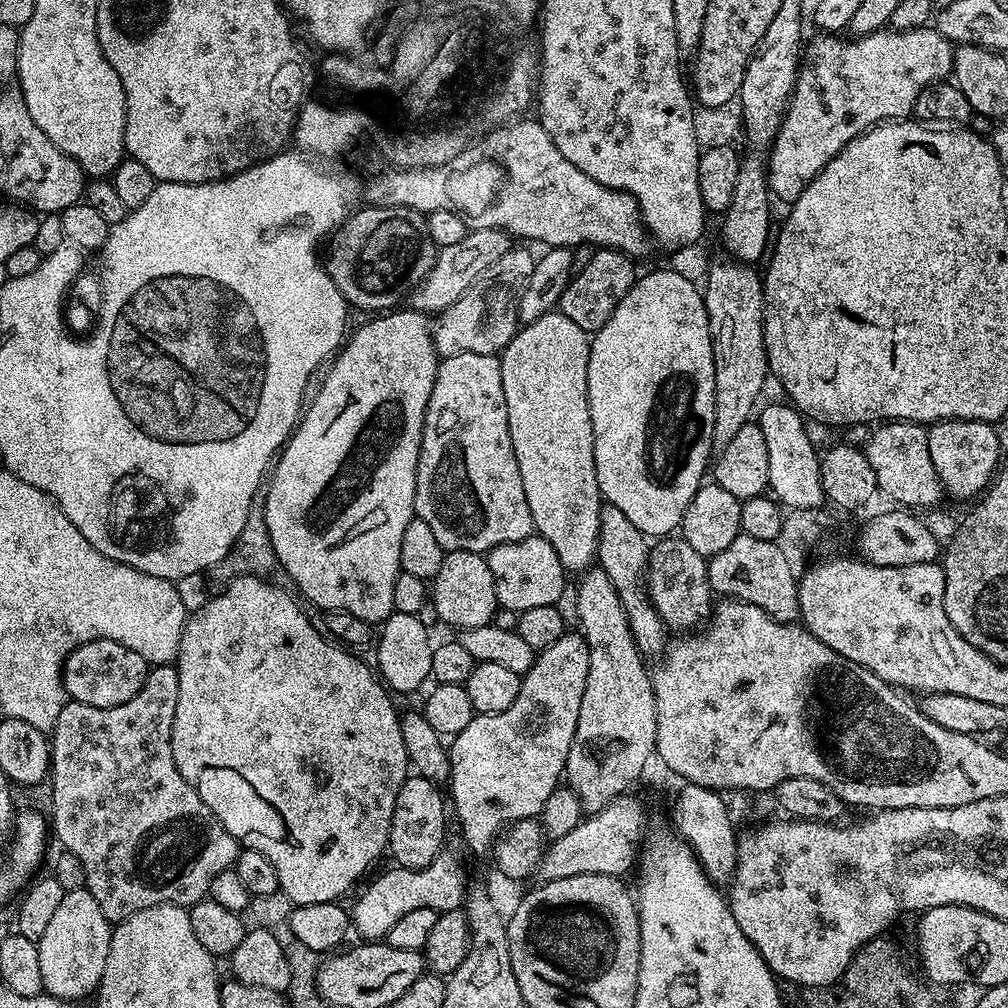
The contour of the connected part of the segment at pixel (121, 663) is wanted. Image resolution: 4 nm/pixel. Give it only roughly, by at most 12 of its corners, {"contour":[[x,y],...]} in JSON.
{"contour":[[113,640],[64,659],[69,697],[109,708],[134,696],[150,665]]}

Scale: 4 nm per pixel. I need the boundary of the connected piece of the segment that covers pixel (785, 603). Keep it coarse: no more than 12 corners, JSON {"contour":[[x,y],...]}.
{"contour":[[743,534],[708,560],[717,597],[779,622],[800,610],[777,541]]}

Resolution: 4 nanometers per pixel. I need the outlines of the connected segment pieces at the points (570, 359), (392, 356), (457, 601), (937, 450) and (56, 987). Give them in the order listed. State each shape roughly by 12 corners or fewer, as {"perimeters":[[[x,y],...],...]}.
{"perimeters":[[[559,310],[499,357],[532,526],[600,551],[589,333]],[[347,337],[275,461],[279,567],[392,615],[438,351]],[[445,551],[430,604],[452,628],[497,619],[481,553]],[[938,420],[930,462],[945,489],[989,487],[1000,440],[982,420]],[[65,892],[36,945],[44,992],[79,1001],[106,970],[113,925]]]}

